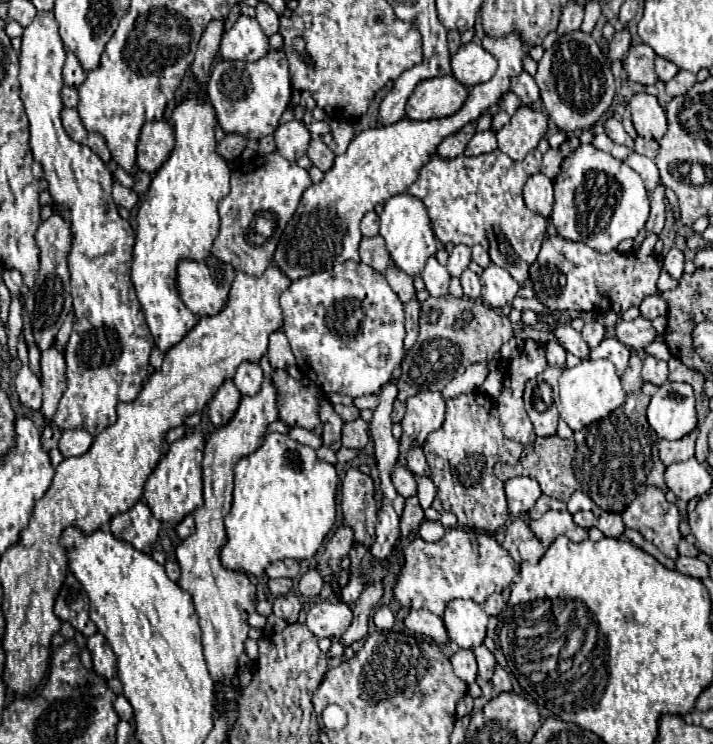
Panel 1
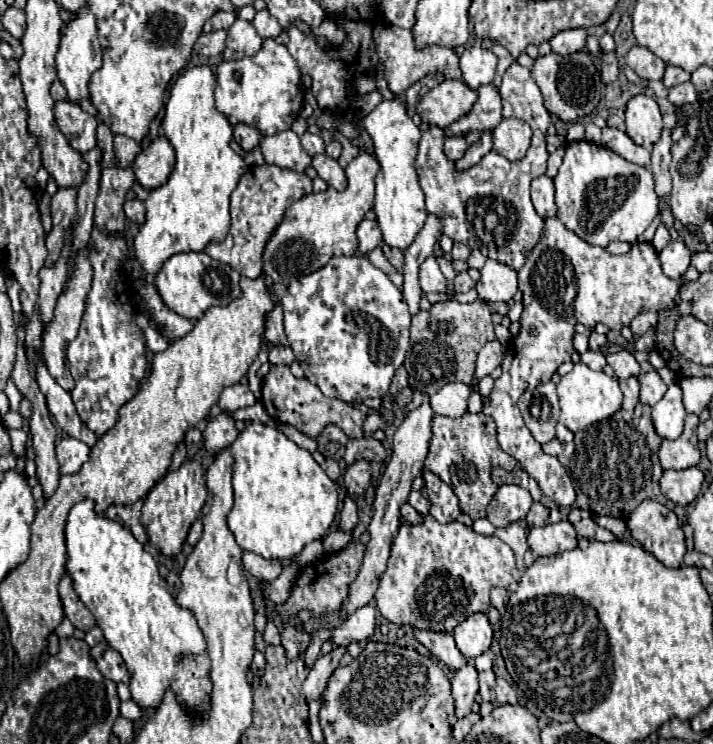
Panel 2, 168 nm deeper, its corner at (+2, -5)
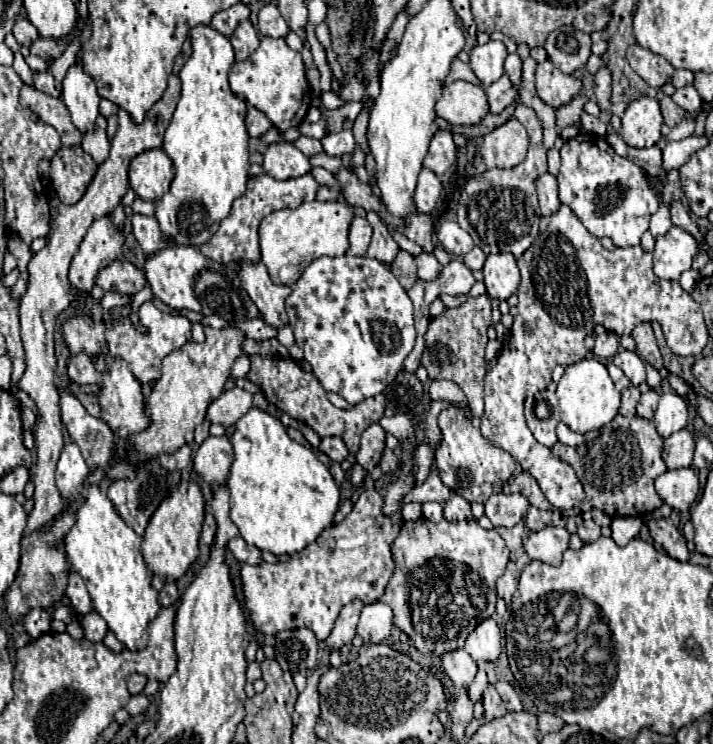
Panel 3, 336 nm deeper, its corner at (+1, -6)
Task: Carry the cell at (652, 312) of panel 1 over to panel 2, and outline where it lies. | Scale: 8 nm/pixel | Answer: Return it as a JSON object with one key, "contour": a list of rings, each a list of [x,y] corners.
{"contour":[[[642,312],[642,314],[638,314],[638,316],[632,320],[630,330],[632,330],[634,336],[638,338],[638,336],[646,334],[648,330],[652,330],[652,328],[656,326],[656,322],[658,322],[658,314],[656,314],[656,312]]]}

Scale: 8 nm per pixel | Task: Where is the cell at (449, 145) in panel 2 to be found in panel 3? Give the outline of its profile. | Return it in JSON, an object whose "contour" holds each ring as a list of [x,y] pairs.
{"contour":[[[447,131],[435,133],[423,165],[441,177],[453,167],[453,161],[457,161],[457,145],[453,143],[451,133]]]}

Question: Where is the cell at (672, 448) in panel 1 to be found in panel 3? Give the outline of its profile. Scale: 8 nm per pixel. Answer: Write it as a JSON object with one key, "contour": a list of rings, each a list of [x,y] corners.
{"contour":[[[681,429],[665,439],[663,443],[663,461],[667,469],[691,467],[695,451],[695,433],[691,429]]]}

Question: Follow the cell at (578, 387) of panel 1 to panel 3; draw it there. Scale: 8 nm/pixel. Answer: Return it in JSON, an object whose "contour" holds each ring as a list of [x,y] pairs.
{"contour":[[[583,359],[565,369],[565,375],[557,383],[557,399],[561,421],[575,433],[587,433],[607,425],[617,415],[621,393],[615,389],[605,365],[599,359]]]}

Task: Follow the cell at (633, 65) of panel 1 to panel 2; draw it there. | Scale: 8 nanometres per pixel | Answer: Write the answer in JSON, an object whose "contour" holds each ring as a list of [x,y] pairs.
{"contour":[[[632,46],[626,54],[626,66],[646,80],[662,80],[666,64],[644,46]]]}

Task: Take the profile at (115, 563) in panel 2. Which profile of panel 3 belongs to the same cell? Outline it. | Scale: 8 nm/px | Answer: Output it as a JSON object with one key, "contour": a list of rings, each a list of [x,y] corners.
{"contour":[[[69,443],[63,447],[59,463],[57,463],[57,489],[61,491],[63,499],[73,499],[77,495],[85,495],[85,503],[75,513],[75,525],[65,535],[63,547],[67,553],[67,561],[75,573],[79,573],[87,585],[87,591],[93,601],[93,609],[107,621],[109,631],[115,633],[115,637],[125,645],[129,651],[141,651],[147,645],[147,627],[149,623],[159,615],[159,593],[151,587],[151,571],[141,555],[141,537],[125,525],[125,521],[113,511],[113,503],[107,499],[107,495],[101,493],[99,487],[85,487],[83,479],[89,475],[89,467],[75,443]]]}

